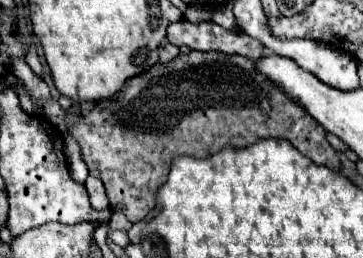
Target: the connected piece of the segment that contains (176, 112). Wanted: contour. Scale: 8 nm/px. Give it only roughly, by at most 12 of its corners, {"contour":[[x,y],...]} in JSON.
{"contour":[[191,50],[71,126],[141,222],[175,156],[261,138],[341,168],[253,60]]}

